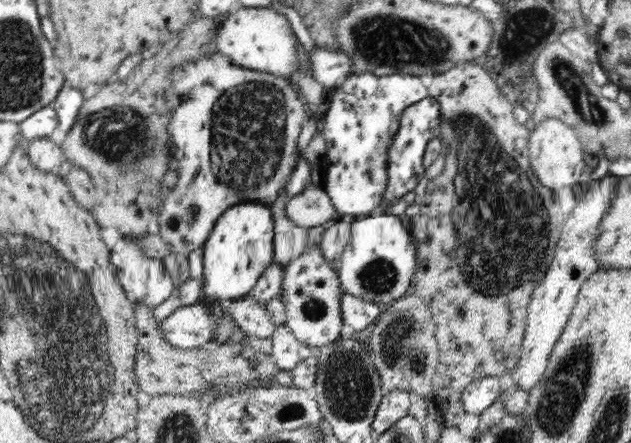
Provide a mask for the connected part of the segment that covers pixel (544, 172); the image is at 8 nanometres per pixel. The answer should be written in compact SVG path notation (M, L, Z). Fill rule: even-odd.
M557 118L543 120L537 126L531 124L530 129L528 157L535 176L543 186L554 191L569 193L578 184L578 180L583 176L585 170L587 150L579 141L576 130Z

